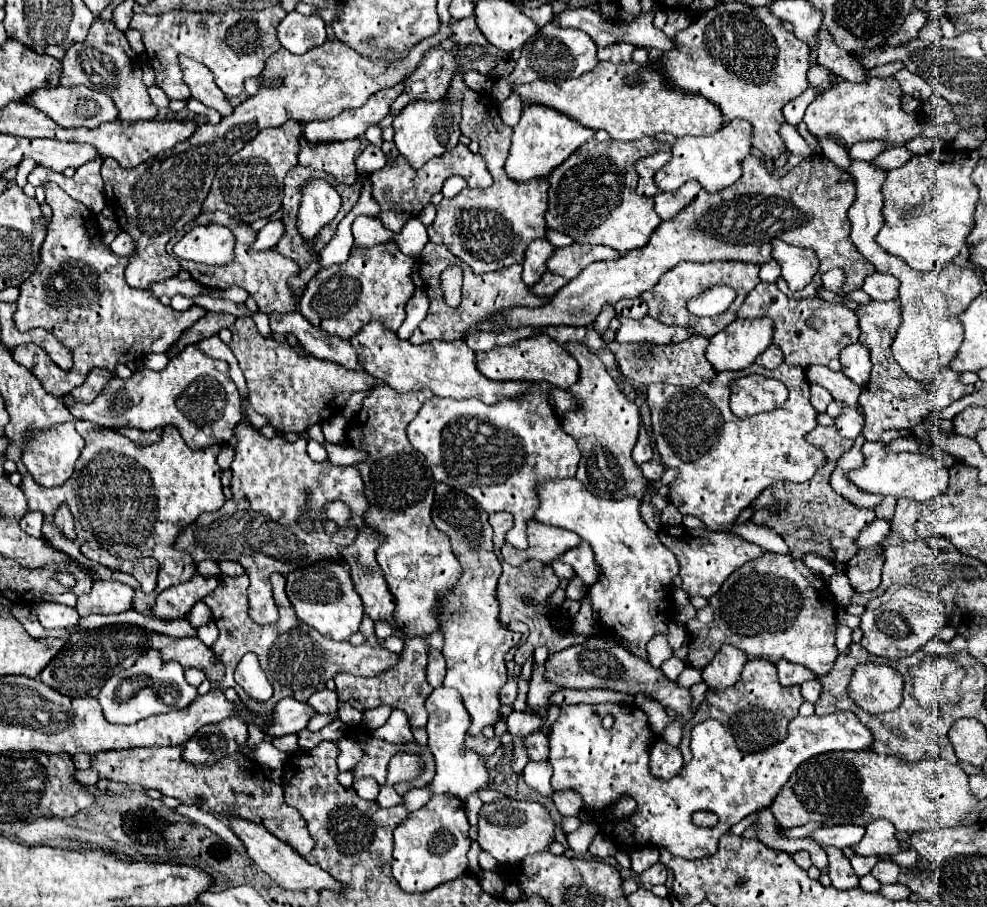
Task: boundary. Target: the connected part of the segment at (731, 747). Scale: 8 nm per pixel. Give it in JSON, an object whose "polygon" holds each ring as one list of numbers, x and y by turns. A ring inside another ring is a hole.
{"polygon":[[574,704,574,706,562,706,560,716,552,726,550,738,550,758,548,762,554,768,552,776,552,788,554,790,566,790,572,788,582,794,584,798,584,808,590,812,596,810,608,810,616,798,628,794,638,802,638,808,630,818,622,820,612,820,610,822,610,832,608,836,614,838,614,842,622,846,664,846,670,854,686,858,686,860,700,860,706,856,712,856,718,852,718,840,724,832,730,830,730,826,738,824,744,816,766,808,772,804,776,794,782,790,782,786,788,782,788,776,808,758,824,754,824,752,836,752,836,750,868,750,870,744,874,742,872,732,866,730,866,726,858,720,858,716,850,710,838,710,826,716,796,716,788,724,788,736,780,744,762,750,758,754,748,754,742,752,732,734,718,722,718,720,704,720,702,724,696,724,692,728,692,738,690,738,690,750,692,750,692,760,682,766,680,774,676,774,672,780,660,780,650,774,648,768,648,752,650,746,656,740,656,734,650,730,646,714,638,706,620,706,620,704],[612,716,614,724,610,730,602,728,602,718],[696,810,710,810,718,816,718,824,704,828,696,826,692,822,692,814]]}

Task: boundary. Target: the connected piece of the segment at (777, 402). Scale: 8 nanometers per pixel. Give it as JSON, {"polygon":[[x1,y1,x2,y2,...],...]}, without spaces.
{"polygon":[[750,374,738,378,730,394,730,410,738,418,750,418,760,412,772,412,784,404,784,384,776,378]]}

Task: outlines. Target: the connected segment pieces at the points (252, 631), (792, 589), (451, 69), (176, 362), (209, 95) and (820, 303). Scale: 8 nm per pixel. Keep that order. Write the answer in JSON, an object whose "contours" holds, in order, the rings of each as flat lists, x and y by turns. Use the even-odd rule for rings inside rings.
{"contours":[[[246,574,238,578,222,576,218,580,218,588,204,598,204,602,212,608,212,618,220,630,218,640,212,644,214,656,218,656,218,662,222,664,222,668,226,668,224,678,220,680,220,688,228,688,228,686,234,688,240,700,252,712,268,714,276,708,278,700,286,696,306,702,310,694,326,688,326,682,340,672,346,672,352,676,376,676,398,664,400,656,394,652,388,652,386,648,372,648,366,644,352,646,346,642,334,642,322,636,318,630,310,628,308,624,302,624,302,620,294,616,292,604,284,592,284,584,286,584,284,576,274,574,274,600,280,612,280,620,274,624,254,624,254,620,250,620,248,616,248,576],[246,652,254,652,258,656,262,670,266,672,270,684,274,686,274,694,266,702,258,702,250,698,234,680,236,664]],[[764,554,732,572,720,592,704,610,686,622,686,640,674,652,686,666,706,668,722,644,732,644,748,658,788,660,810,668,816,676,828,674,838,658,834,612,836,602,826,592,826,580,818,578,804,562,784,554],[702,614,702,618,700,618]],[[470,16,470,18,464,18,464,20,458,20,454,22,452,26,452,38,444,40,440,46,434,46,430,48,422,62,418,64,418,68,404,80,404,92,394,100,390,112,396,116,408,102,412,100,440,100,446,96,448,88,450,88,450,82,452,78,462,72,470,72,470,70,476,70,492,80,498,80,498,78,508,78,510,72,514,70,514,64,512,64,512,58,508,52,502,52,500,48,494,48,494,44,490,44,486,40,486,36,482,36,482,32,478,30,476,26,476,18]],[[186,346,182,350,182,354,170,358,168,366,160,372,152,372,152,370,142,370,142,372,134,372,132,378,122,380,122,378,114,378,110,380,110,384,104,386,104,392,96,396,94,402,90,404,82,404,76,402,70,396,64,396,66,406,70,408,70,412,78,418,78,420,90,420,94,424,100,424,104,428,122,428,122,426,130,426,130,428,140,428,140,430,154,430,160,426,174,426,178,428,178,432,182,434,182,438,186,440,186,444,190,448,208,448,212,444,228,444,234,438,234,428,242,422,242,404,240,404,240,396,236,390,236,384,232,382,230,374,228,374,230,366,224,360,212,360,208,356,204,356,198,346]],[[184,58,182,60,182,70,184,70,186,86,192,92,192,98,200,100,208,108,218,110,222,117,230,116,234,112,234,108,228,104,226,96,222,96,222,90,216,88,214,76,212,76,212,72,204,64]],[[760,282,740,306,738,318,770,318,774,326,772,342,782,348,784,360,808,368,812,364,828,366,830,370,840,370,838,354,842,348,858,342,858,318,852,310,838,302,826,302,820,298,786,298,774,283]]]}

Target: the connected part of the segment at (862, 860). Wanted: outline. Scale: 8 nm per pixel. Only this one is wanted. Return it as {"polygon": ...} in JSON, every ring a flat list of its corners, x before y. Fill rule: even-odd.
{"polygon":[[854,856,852,858,852,868,854,868,856,876,862,878,864,874,870,874,870,870,874,868,876,862,878,862,878,856]]}

